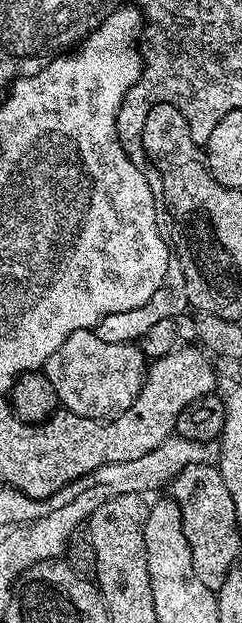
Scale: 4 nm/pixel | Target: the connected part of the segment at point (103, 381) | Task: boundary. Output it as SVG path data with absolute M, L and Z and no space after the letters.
M80 329L63 339L59 351L47 359L43 371L55 386L58 402L68 412L104 422L121 416L133 406L145 382L147 359L136 344L103 343L96 331Z

